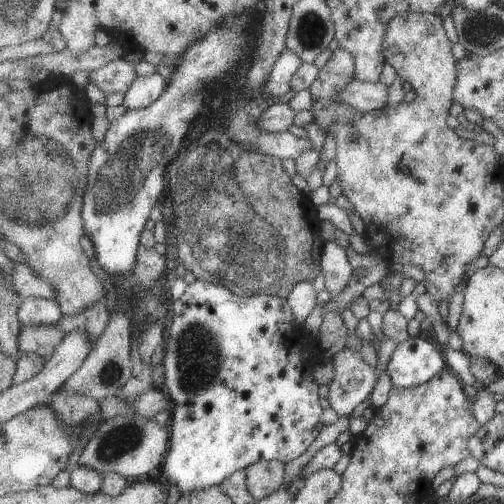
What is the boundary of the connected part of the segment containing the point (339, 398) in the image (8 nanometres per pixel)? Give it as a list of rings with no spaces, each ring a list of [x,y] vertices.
[[[351,349],[343,350],[332,359],[336,377],[329,385],[327,398],[330,406],[347,418],[361,402],[370,398],[377,384],[377,374],[375,368]]]

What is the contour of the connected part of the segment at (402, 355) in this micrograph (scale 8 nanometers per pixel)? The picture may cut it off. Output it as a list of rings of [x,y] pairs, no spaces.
[[[410,336],[397,345],[387,371],[393,386],[407,388],[430,381],[447,368],[445,357],[433,342]]]

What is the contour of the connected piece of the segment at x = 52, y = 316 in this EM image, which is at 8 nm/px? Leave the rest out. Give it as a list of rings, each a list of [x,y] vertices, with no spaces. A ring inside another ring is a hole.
[[[29,297],[21,303],[18,315],[23,325],[57,325],[64,314],[55,299]]]

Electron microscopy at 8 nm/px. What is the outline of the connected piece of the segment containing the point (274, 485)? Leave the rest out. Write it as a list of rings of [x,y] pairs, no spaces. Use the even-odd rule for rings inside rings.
[[[275,459],[257,461],[246,468],[246,475],[251,494],[258,501],[283,488],[285,463]]]

